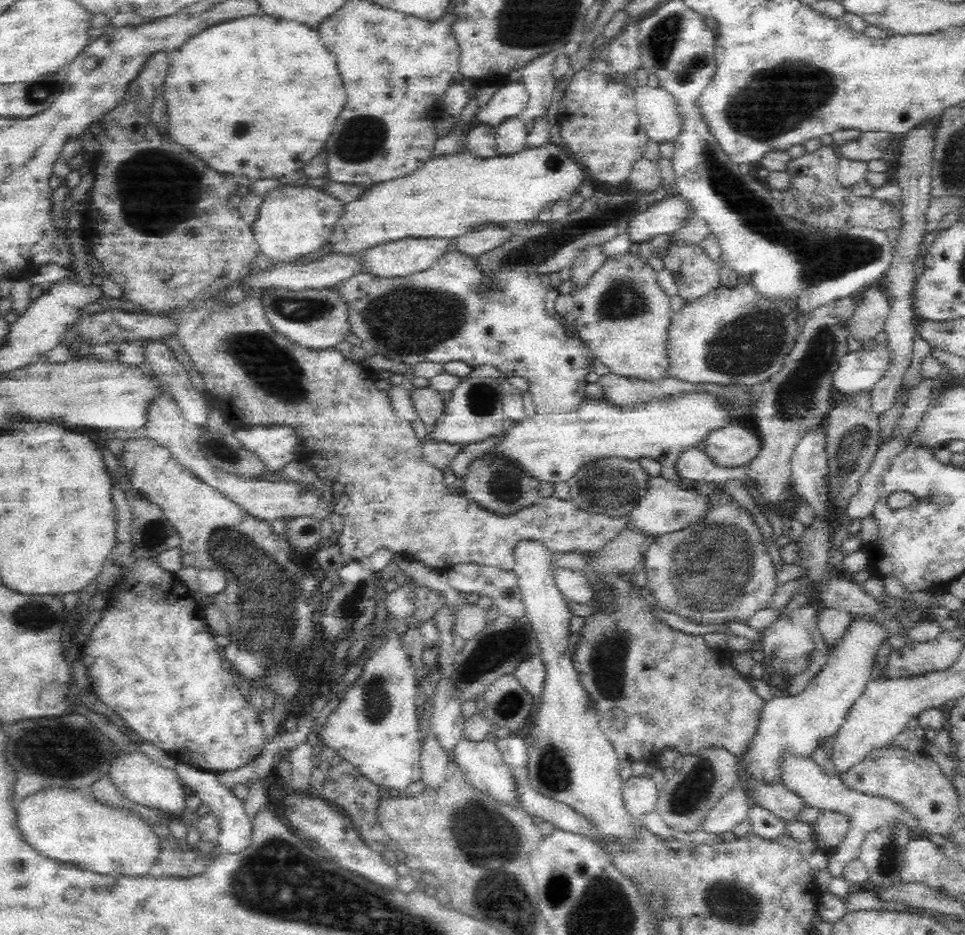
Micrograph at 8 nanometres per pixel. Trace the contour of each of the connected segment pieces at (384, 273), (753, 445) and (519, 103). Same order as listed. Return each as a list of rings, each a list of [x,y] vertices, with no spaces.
[[[406,236],[398,240],[386,240],[372,244],[362,250],[352,250],[347,252],[354,263],[358,265],[361,272],[379,278],[392,278],[411,276],[416,272],[421,272],[430,268],[440,256],[448,251],[447,238],[440,236]]]
[[[720,425],[706,432],[701,441],[701,451],[715,466],[741,469],[758,454],[758,438],[752,427]]]
[[[512,79],[512,82],[498,88],[487,104],[477,113],[477,117],[487,124],[496,124],[501,118],[508,115],[520,115],[530,100],[530,93],[526,83],[520,79]]]

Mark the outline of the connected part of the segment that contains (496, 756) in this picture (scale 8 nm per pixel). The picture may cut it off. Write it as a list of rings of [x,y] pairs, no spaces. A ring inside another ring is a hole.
[[[462,737],[452,749],[454,749],[454,763],[471,784],[486,790],[493,796],[500,797],[500,799],[514,801],[512,797],[512,768],[505,762],[503,753],[493,737],[485,740]]]

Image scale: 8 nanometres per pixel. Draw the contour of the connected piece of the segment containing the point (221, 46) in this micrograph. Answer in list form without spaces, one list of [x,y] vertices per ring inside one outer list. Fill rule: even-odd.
[[[247,14],[244,16],[237,16],[236,18],[226,19],[225,21],[219,22],[218,24],[213,24],[208,26],[208,28],[204,28],[204,30],[200,30],[200,32],[196,32],[192,37],[186,39],[180,47],[176,50],[172,50],[170,52],[170,64],[168,74],[164,78],[163,85],[164,97],[168,98],[168,132],[174,136],[174,140],[176,142],[180,142],[180,144],[184,144],[184,146],[190,146],[196,154],[200,154],[214,170],[220,170],[220,172],[240,172],[240,174],[244,174],[246,178],[250,178],[250,180],[260,180],[260,178],[282,178],[290,175],[300,175],[294,174],[296,170],[300,170],[300,168],[304,168],[324,146],[326,146],[326,142],[328,142],[328,138],[332,136],[332,132],[334,132],[334,126],[336,126],[336,122],[338,122],[338,118],[340,118],[340,114],[344,112],[344,108],[346,108],[346,104],[348,104],[348,94],[346,94],[346,84],[344,84],[344,80],[342,80],[342,76],[340,76],[340,68],[338,68],[338,62],[336,62],[336,58],[334,58],[334,54],[332,51],[326,48],[326,45],[322,42],[320,38],[320,34],[318,30],[309,24],[300,22],[298,20],[288,20],[288,19],[277,19],[276,17],[266,16],[264,14]]]

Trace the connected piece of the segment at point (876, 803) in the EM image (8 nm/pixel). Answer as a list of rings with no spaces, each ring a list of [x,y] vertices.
[[[784,746],[778,750],[774,758],[773,770],[777,781],[790,795],[798,797],[806,807],[816,808],[820,811],[830,811],[843,816],[847,822],[847,831],[842,842],[829,857],[830,867],[828,871],[839,877],[852,862],[858,861],[862,855],[862,844],[870,836],[870,832],[876,830],[905,830],[910,834],[916,830],[922,830],[922,819],[908,808],[908,806],[896,802],[888,797],[866,794],[848,786],[840,776],[829,772],[826,767],[820,765],[812,754],[797,752],[791,746]]]

